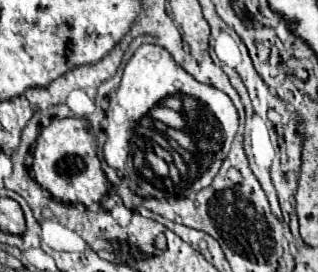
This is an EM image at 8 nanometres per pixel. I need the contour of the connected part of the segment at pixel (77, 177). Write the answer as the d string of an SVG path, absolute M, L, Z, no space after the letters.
M54 117L50 125L42 129L36 139L32 173L42 189L64 203L82 203L90 207L92 203L98 203L108 189L108 179L100 169L100 159L96 155L96 137L92 135L88 121L80 117Z

